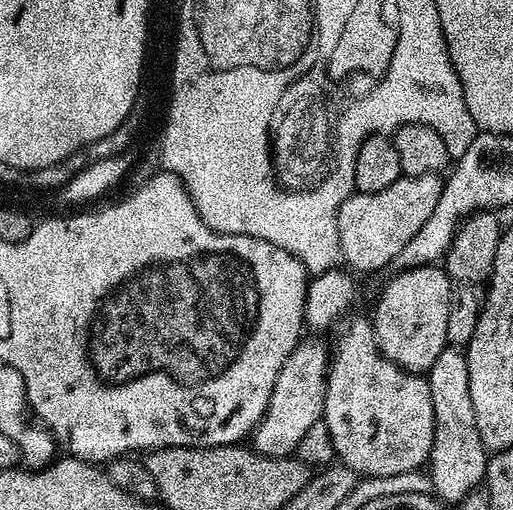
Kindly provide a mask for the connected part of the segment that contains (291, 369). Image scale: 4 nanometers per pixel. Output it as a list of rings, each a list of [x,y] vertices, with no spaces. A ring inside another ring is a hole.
[[[305,339],[296,345],[296,349],[282,362],[282,370],[278,370],[278,382],[274,382],[274,394],[270,394],[268,409],[259,424],[256,425],[250,436],[250,444],[261,456],[273,458],[288,458],[295,453],[298,442],[302,442],[306,430],[310,426],[321,423],[324,414],[324,399],[326,398],[326,386],[328,385],[328,369],[330,367],[330,348],[319,344],[316,340]]]

